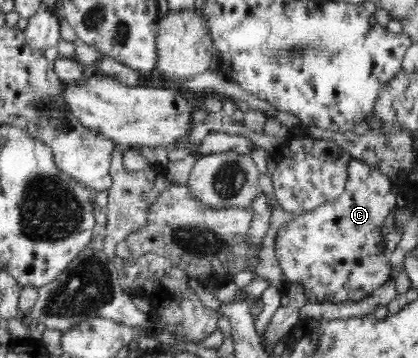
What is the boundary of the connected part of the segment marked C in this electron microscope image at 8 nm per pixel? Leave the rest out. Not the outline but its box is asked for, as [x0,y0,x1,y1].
[275,158,400,304]

